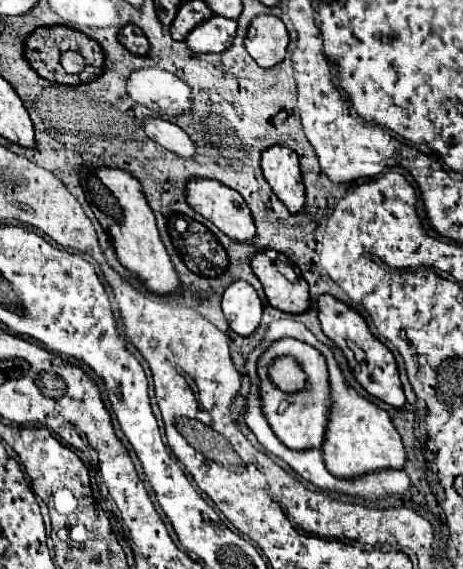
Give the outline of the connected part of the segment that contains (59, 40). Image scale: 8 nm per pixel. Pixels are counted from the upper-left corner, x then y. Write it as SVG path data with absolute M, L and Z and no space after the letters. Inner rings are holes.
M64 25L42 27L42 29L32 31L32 35L24 41L24 57L28 59L30 67L32 67L40 77L44 77L44 79L48 79L48 81L54 81L54 83L64 83L64 85L78 85L78 83L92 81L92 79L96 79L96 77L102 73L102 69L104 69L104 53L102 53L100 45L94 43L94 41L92 41L90 37L86 37L84 33L80 33L80 31L76 31L76 29L70 29L70 27L64 27ZM70 49L76 51L76 53L80 53L80 55L84 57L84 61L86 61L86 67L84 67L84 71L82 71L80 75L68 75L68 73L62 69L60 61L58 61L60 53L70 51Z

